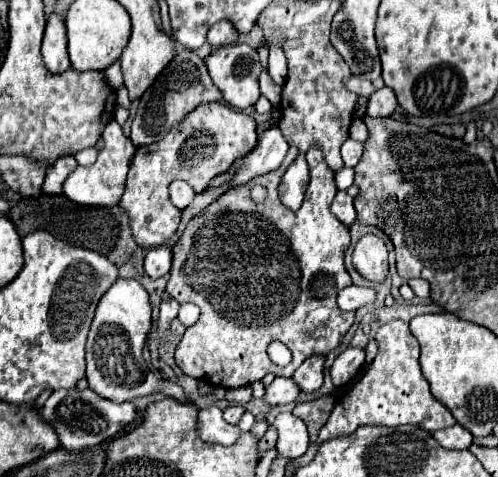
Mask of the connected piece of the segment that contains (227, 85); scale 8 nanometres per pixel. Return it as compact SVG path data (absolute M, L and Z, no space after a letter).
M243 43L219 47L209 55L207 69L209 69L209 75L211 75L213 83L219 87L219 91L223 93L223 97L229 105L233 105L237 109L247 109L259 99L261 63L259 63L257 49L253 49L249 45L243 45Z

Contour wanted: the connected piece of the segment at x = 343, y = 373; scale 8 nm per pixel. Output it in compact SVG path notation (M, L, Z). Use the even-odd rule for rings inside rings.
M347 347L343 353L337 355L337 359L331 365L331 381L335 387L341 387L349 383L357 371L361 369L365 361L365 353L359 347Z

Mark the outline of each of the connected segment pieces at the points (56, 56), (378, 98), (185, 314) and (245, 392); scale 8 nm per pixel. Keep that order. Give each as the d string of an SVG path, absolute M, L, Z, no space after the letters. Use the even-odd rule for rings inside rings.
M51 15L47 19L43 47L41 47L43 63L51 73L65 73L71 63L67 55L67 35L63 15Z
M381 87L375 93L371 93L367 103L367 115L369 117L389 117L397 107L397 97L389 87Z
M181 303L181 305L179 305L177 319L179 319L185 327L191 327L191 325L199 319L199 307L193 305L193 303Z
M249 385L240 388L227 389L225 395L226 400L240 404L248 402L252 397L252 389Z

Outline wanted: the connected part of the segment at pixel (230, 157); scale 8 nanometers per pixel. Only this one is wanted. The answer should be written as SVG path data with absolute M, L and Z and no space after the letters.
M201 103L195 111L187 113L163 139L137 147L129 175L127 187L119 201L121 209L129 217L129 227L137 245L149 249L159 247L173 237L181 221L181 211L169 199L169 183L175 179L185 179L195 193L207 189L207 183L225 173L229 165L253 151L257 143L255 121L251 115L237 111L223 103Z

